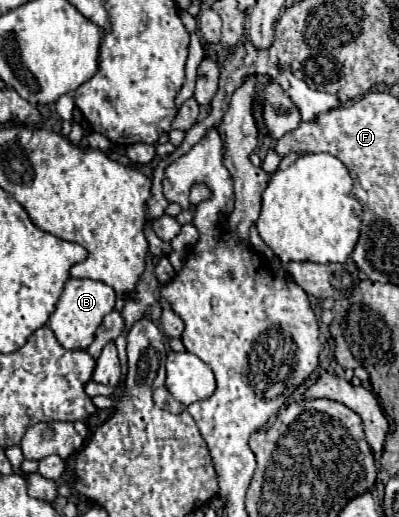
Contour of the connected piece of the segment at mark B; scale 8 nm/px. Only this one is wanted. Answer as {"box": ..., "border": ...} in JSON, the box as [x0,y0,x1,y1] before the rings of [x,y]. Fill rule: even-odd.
{"box":[49,279,117,349],"border":[[[69,279],[63,287],[63,293],[55,305],[53,315],[49,317],[49,329],[55,333],[57,341],[65,349],[87,349],[91,339],[95,337],[95,331],[99,329],[99,323],[107,313],[113,311],[117,301],[117,293],[107,287],[101,281],[93,279]]]}

